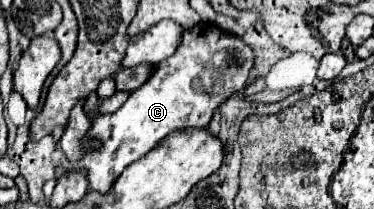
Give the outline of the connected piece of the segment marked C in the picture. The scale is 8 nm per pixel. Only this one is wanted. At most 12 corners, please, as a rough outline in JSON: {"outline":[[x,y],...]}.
{"outline":[[211,22],[117,112],[93,120],[85,168],[109,192],[171,132],[205,128],[245,88],[253,48]]}

